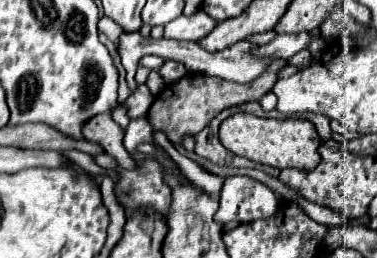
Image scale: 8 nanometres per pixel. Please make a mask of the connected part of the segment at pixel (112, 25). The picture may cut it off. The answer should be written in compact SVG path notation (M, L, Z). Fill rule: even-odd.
M106 16L100 20L98 28L100 28L100 30L102 30L102 32L112 40L112 42L114 42L114 38L116 38L118 34L122 34L122 28L120 28L114 20L110 20L110 18L106 18Z

